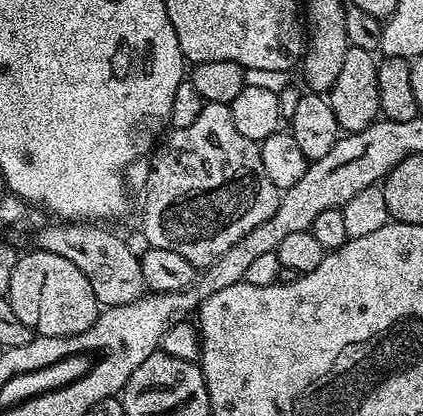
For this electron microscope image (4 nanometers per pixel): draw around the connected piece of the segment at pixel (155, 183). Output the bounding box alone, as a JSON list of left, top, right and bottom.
[141,103,281,270]

